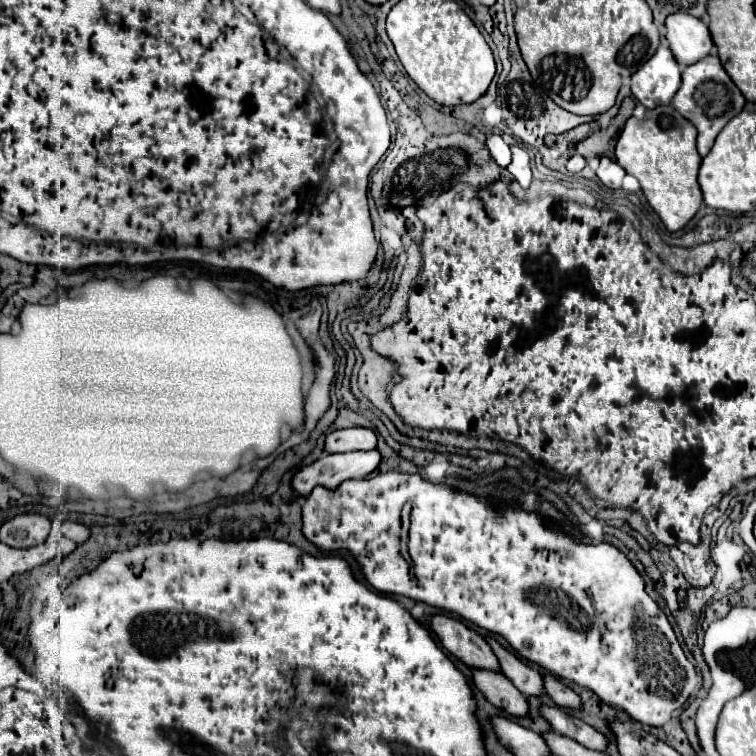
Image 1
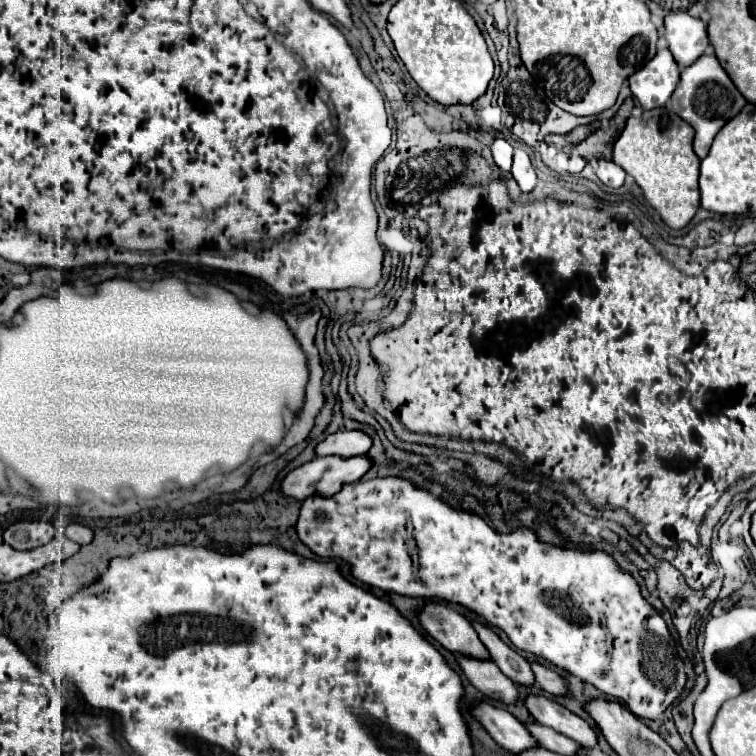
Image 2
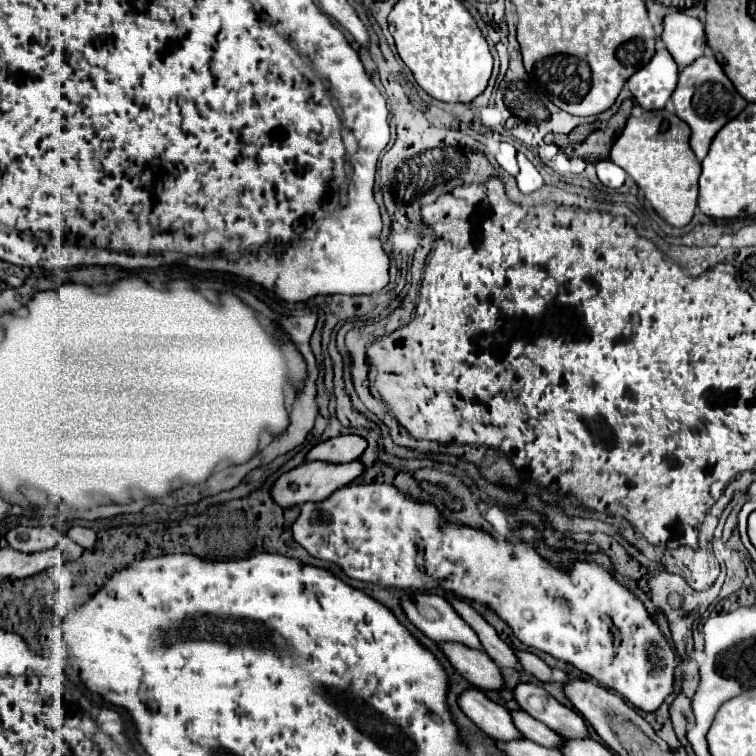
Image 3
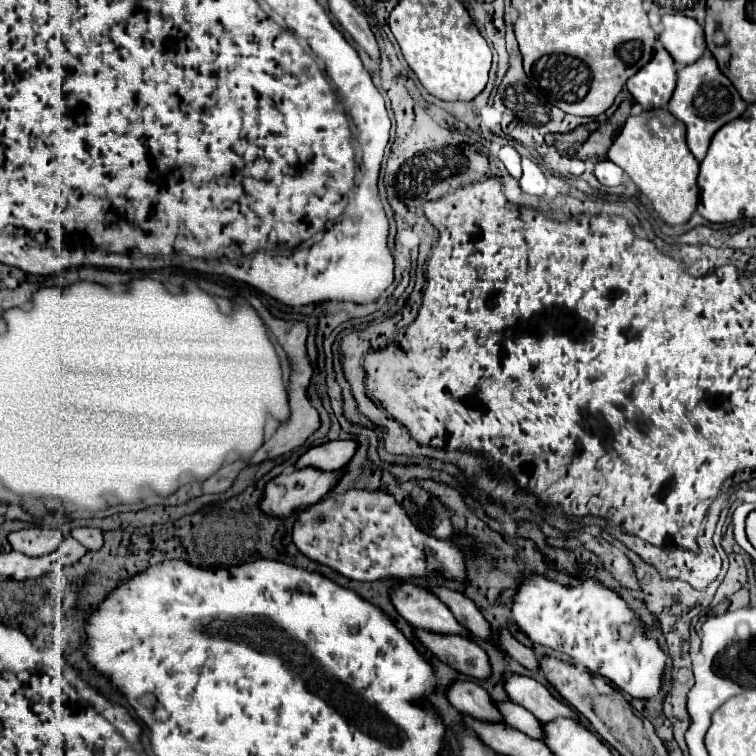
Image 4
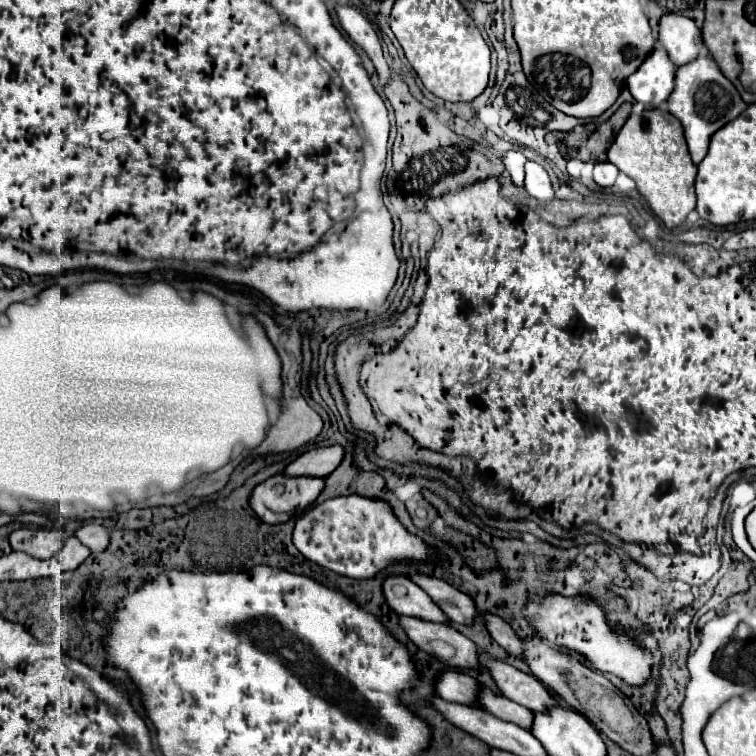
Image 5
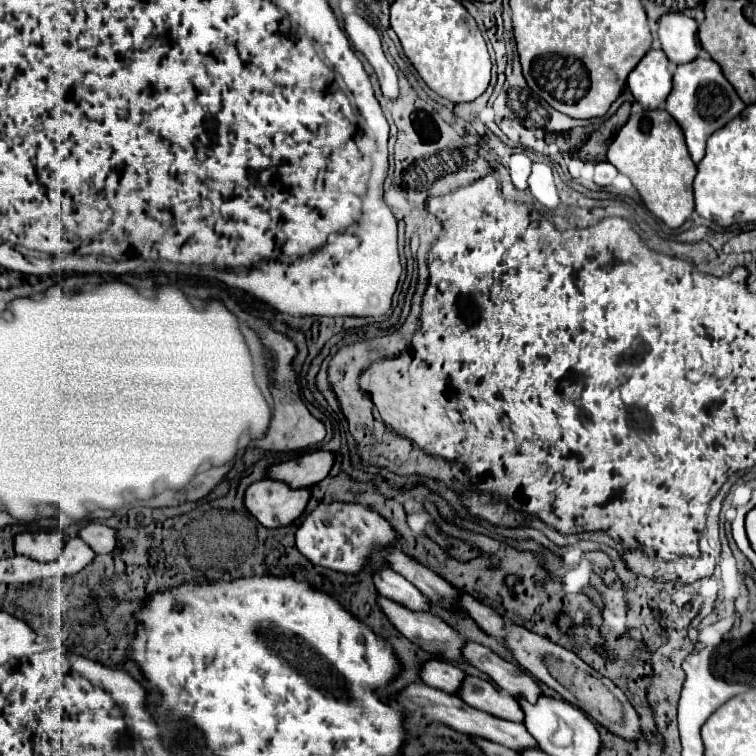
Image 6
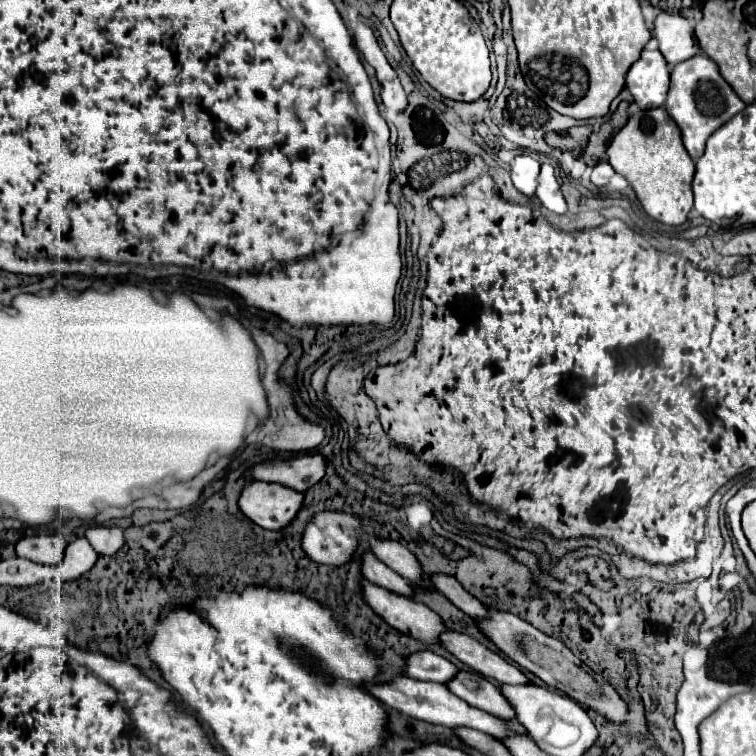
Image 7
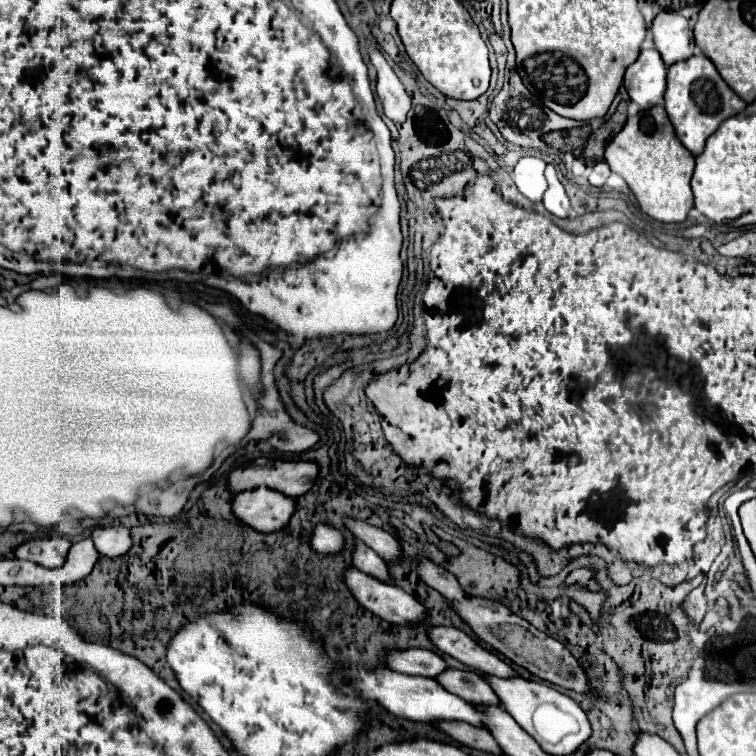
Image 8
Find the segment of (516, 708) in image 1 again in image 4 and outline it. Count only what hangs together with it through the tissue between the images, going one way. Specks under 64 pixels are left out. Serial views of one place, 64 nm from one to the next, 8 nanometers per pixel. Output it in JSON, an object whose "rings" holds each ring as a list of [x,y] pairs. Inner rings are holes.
{"rings":[[[414,630],[416,640],[428,648],[438,660],[446,662],[450,668],[470,676],[470,678],[488,678],[490,660],[488,654],[466,636],[438,636],[428,630]]]}

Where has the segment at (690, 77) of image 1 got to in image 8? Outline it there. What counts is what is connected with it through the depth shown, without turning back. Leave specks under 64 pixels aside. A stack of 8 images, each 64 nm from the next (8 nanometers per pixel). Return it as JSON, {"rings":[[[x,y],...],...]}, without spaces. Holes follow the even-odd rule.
{"rings":[[[700,54],[684,62],[676,62],[668,68],[664,108],[668,112],[668,118],[674,126],[678,140],[694,156],[698,156],[702,154],[708,136],[712,136],[726,118],[742,112],[746,108],[746,102],[728,88],[728,84],[722,80],[714,64],[704,54]]]}

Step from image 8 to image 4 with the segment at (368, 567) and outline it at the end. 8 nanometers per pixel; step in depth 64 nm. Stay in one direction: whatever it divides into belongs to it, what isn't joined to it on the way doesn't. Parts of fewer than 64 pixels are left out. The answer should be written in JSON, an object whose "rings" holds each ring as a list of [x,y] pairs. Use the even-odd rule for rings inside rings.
{"rings":[[[402,582],[392,586],[388,594],[396,612],[414,628],[424,628],[438,634],[468,634],[468,630],[454,620],[452,612],[432,592],[412,582]]]}

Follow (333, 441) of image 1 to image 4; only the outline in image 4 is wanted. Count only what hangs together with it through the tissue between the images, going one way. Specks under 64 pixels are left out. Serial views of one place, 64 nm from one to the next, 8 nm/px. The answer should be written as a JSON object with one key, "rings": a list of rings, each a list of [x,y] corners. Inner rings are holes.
{"rings":[[[336,440],[336,442],[328,442],[322,446],[314,446],[308,452],[304,452],[298,462],[294,464],[294,468],[316,468],[316,470],[340,470],[346,466],[346,462],[354,456],[356,452],[356,442],[350,440]]]}

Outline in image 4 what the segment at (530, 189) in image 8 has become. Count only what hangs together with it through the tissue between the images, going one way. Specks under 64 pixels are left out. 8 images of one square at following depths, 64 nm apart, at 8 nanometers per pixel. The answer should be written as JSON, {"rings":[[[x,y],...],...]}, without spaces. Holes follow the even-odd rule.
{"rings":[[[504,146],[504,148],[500,150],[498,158],[504,162],[504,166],[506,166],[506,170],[510,172],[510,176],[516,178],[516,180],[520,180],[520,176],[522,176],[522,166],[520,166],[522,156],[516,152],[516,148],[514,148],[514,146]]]}

